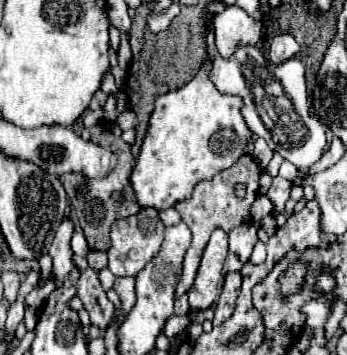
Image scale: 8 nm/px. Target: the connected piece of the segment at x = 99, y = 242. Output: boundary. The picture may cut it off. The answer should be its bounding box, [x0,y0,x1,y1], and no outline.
[60,122,140,252]

